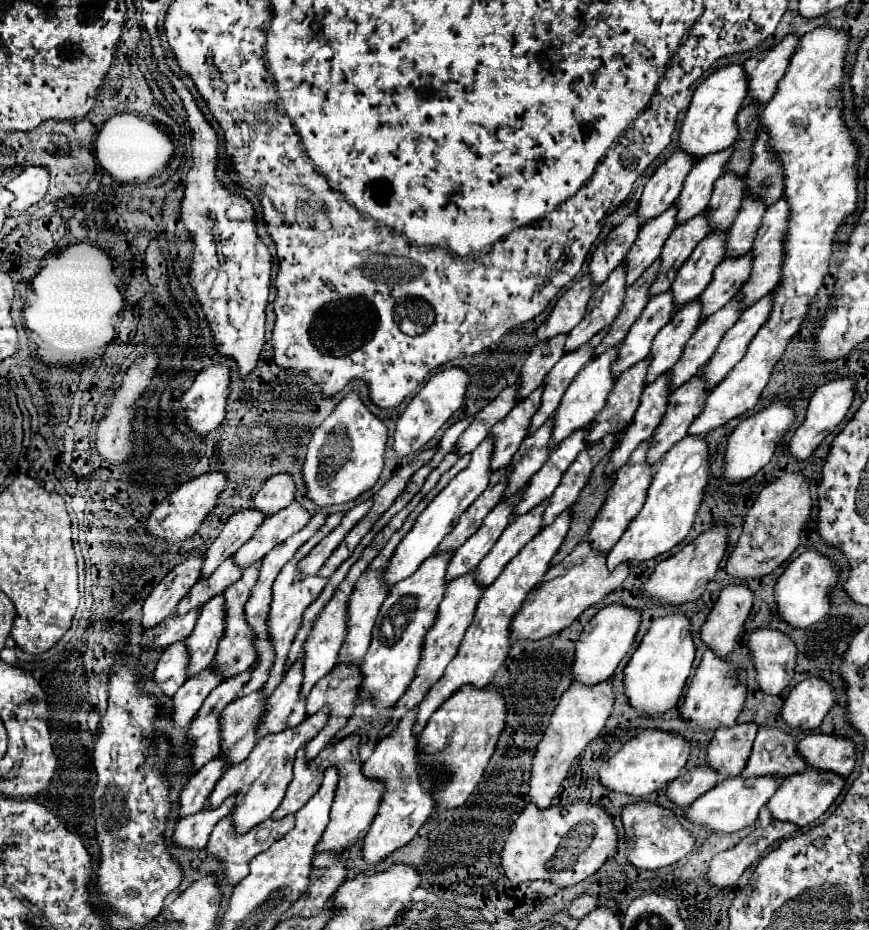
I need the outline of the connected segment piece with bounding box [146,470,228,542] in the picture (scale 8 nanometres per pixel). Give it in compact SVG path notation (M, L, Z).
M216 470L206 472L206 474L200 474L192 482L180 484L166 500L162 500L154 508L154 512L150 514L150 518L146 522L146 530L152 536L160 536L160 538L166 538L170 542L172 540L184 540L184 538L192 536L200 528L204 516L216 506L218 496L226 488L226 484L228 484L228 476L222 474L222 472L216 472Z

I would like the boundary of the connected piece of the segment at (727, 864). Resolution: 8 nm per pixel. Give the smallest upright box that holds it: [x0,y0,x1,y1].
[708,820,798,888]

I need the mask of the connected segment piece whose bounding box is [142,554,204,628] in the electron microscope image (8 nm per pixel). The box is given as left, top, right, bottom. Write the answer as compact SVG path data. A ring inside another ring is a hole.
M200 554L196 558L188 558L186 562L178 564L174 570L170 570L158 586L154 586L154 590L150 592L150 596L146 598L144 608L142 608L144 610L144 616L142 616L144 628L156 626L162 620L166 620L172 612L176 612L178 602L186 596L190 586L194 586L194 582L198 580L202 564L204 564L204 554Z

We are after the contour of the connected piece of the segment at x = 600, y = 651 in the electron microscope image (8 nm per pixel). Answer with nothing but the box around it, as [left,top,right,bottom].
[574,602,642,684]

